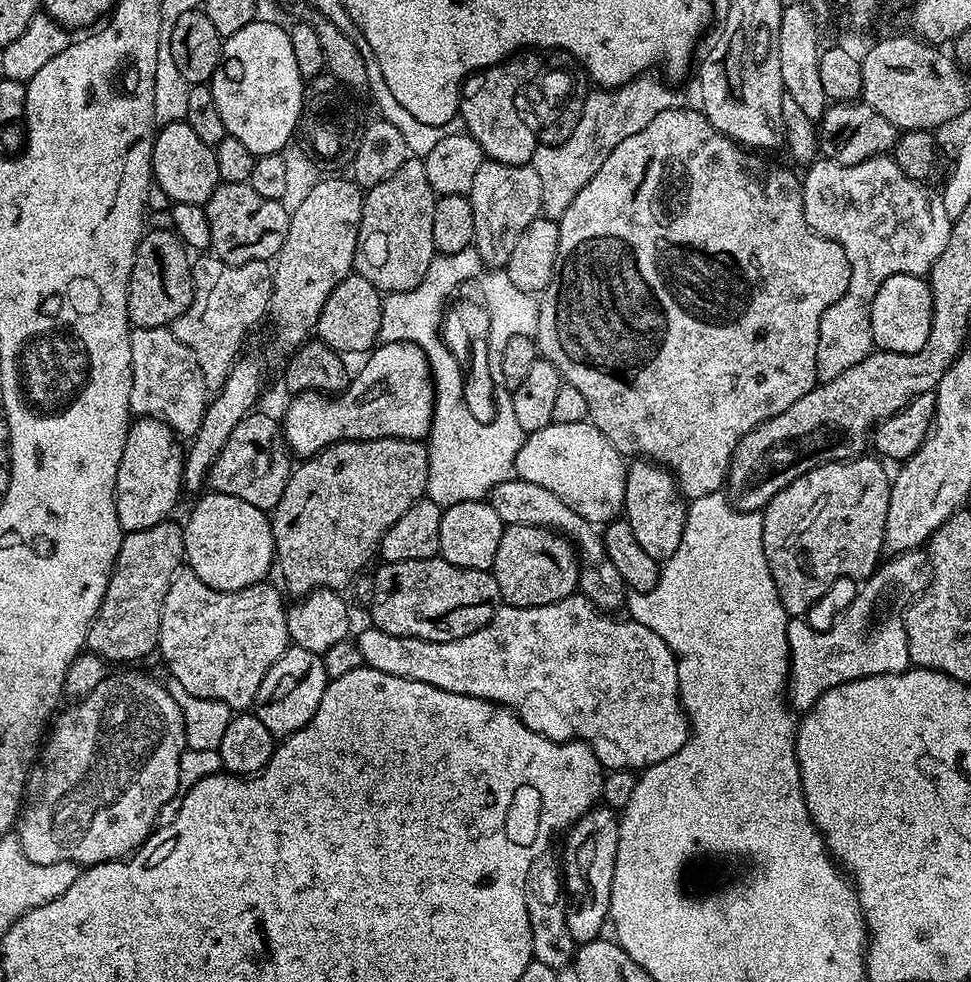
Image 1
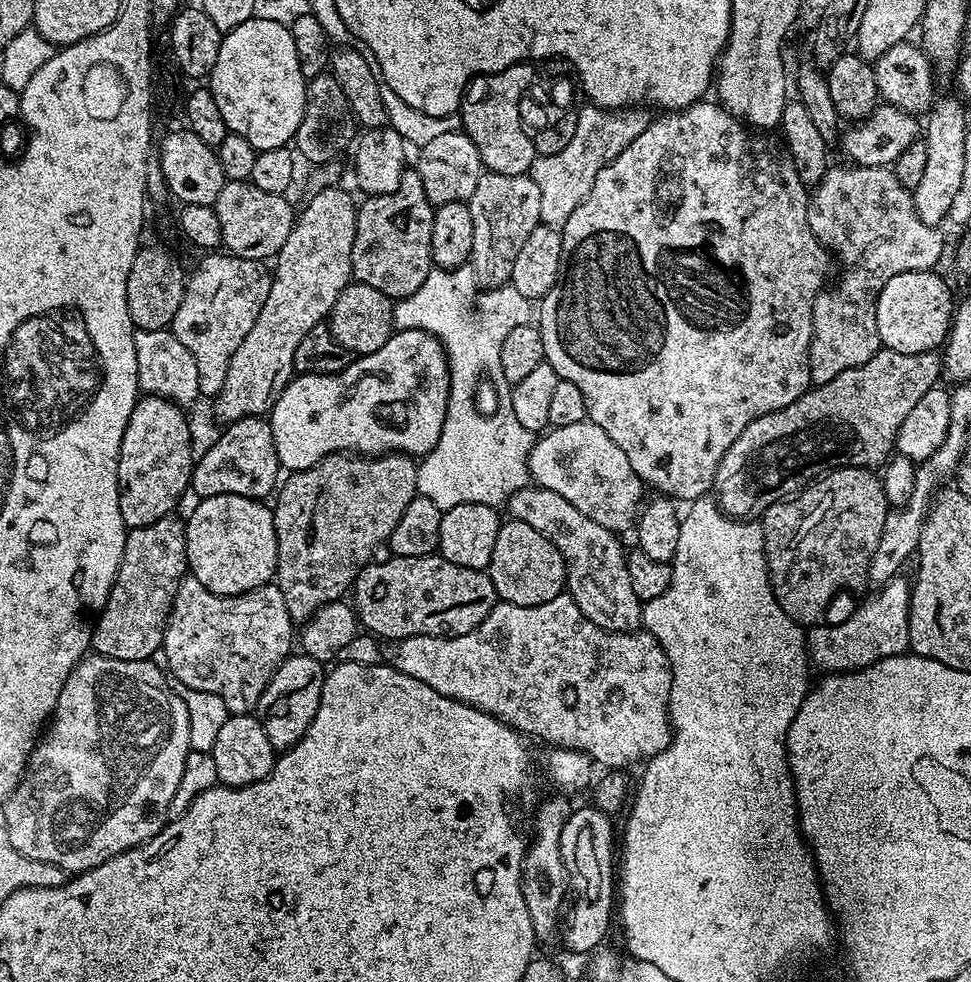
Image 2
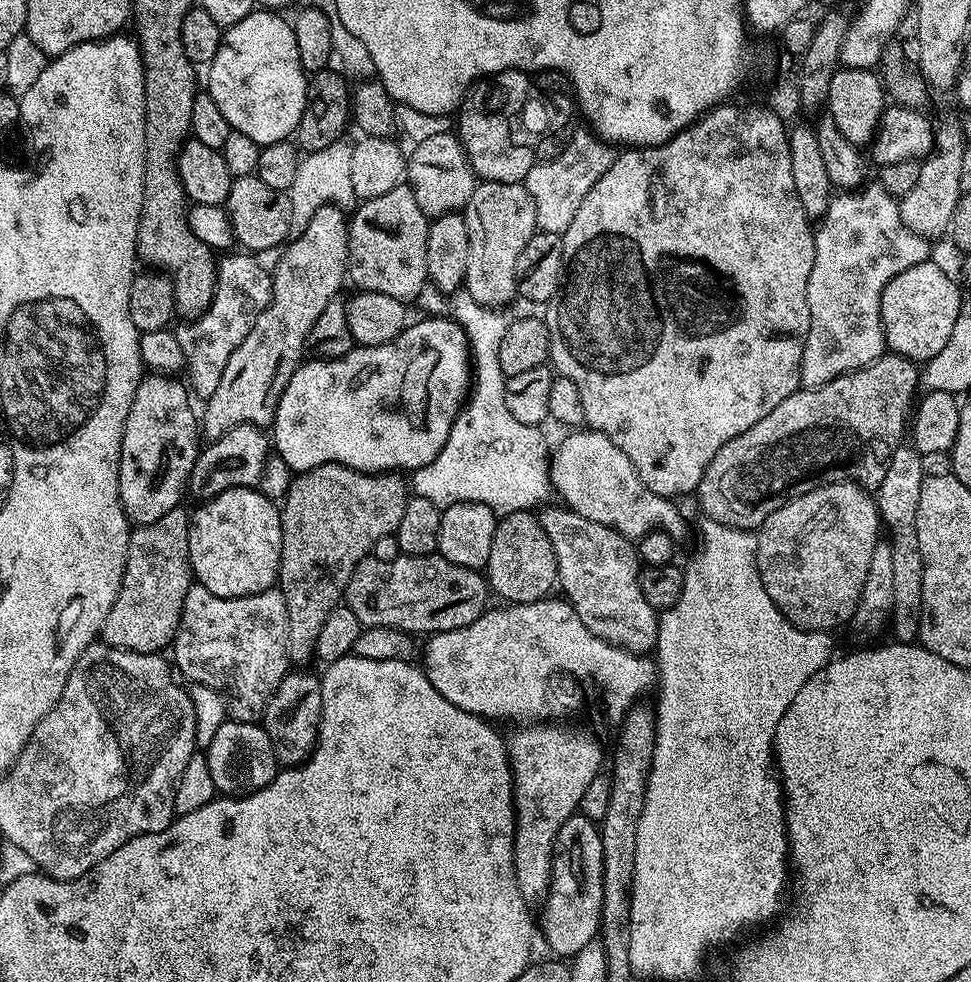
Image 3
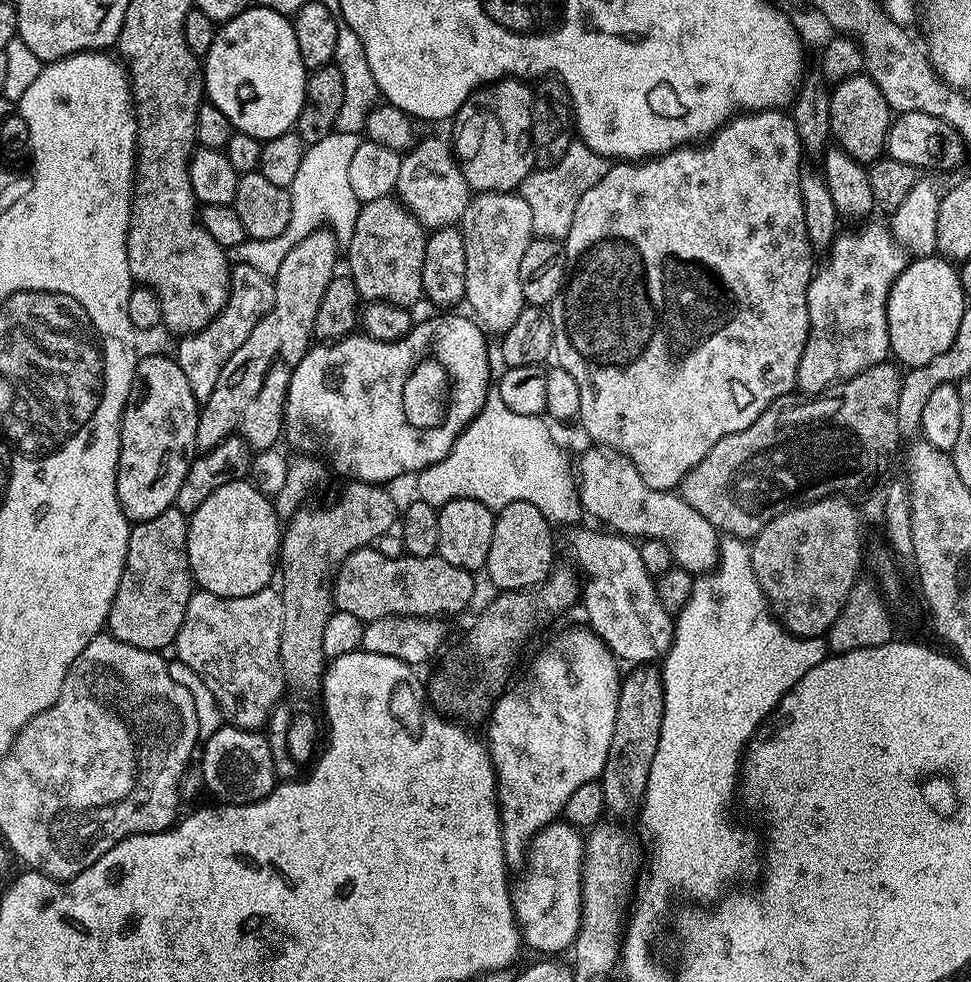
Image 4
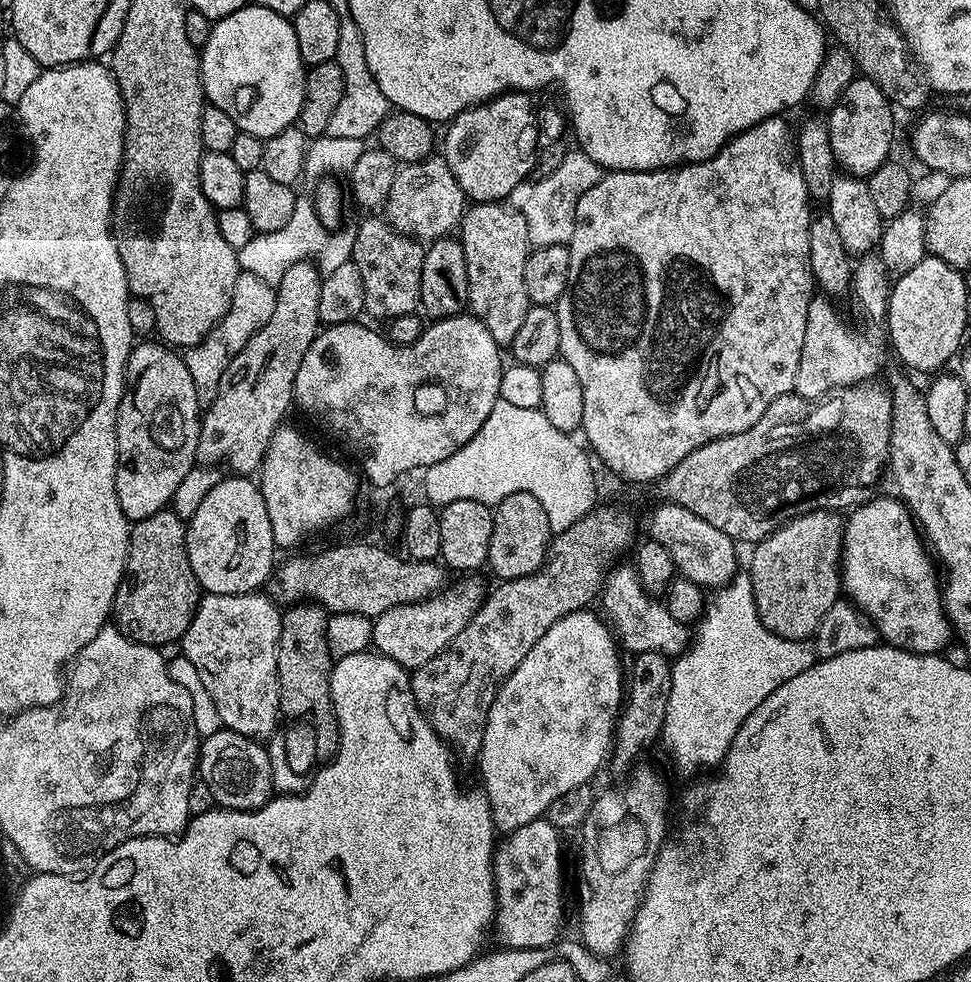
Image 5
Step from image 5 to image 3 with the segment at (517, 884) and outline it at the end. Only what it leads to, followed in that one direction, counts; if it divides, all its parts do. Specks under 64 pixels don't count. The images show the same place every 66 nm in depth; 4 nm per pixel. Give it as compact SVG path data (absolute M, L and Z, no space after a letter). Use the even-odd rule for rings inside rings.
M583 814L572 816L558 830L552 853L552 885L543 901L544 913L538 916L538 928L548 939L553 957L577 956L600 934L600 915L604 897L604 855L599 827ZM565 956L565 957L564 957Z

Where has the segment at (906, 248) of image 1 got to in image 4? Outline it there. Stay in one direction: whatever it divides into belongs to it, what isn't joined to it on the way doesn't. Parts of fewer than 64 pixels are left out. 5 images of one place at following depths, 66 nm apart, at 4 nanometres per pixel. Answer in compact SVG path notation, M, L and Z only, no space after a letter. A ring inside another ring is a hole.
M868 224L857 232L841 231L827 249L824 265L815 269L812 281L808 284L806 302L808 303L808 337L798 362L796 388L804 394L825 392L833 384L857 376L875 364L885 363L889 359L888 323L886 306L892 283L906 270L909 257L904 247L893 238L889 225Z

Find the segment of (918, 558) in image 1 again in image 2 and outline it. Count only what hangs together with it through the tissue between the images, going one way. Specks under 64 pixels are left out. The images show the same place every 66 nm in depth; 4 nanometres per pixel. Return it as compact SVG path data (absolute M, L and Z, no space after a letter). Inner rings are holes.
M898 574L873 592L876 593L841 624L832 624L829 628L816 626L807 633L808 655L811 663L821 668L821 673L855 672L882 658L903 656L909 651L908 604L912 601L912 584Z

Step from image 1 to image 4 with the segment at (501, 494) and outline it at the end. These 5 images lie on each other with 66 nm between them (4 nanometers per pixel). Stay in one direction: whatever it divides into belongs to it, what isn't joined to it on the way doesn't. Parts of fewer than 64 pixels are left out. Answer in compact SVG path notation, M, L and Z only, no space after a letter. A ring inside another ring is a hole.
M580 527L567 529L568 552L582 573L582 608L584 604L587 627L602 638L617 661L629 660L632 666L659 661L672 645L674 620L658 602L656 585L646 566L642 566L639 547L629 537L611 530Z

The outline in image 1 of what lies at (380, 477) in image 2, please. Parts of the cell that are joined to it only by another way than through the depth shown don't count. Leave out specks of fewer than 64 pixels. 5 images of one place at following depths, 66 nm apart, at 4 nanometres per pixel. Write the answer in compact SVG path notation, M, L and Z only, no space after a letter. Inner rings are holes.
M393 436L377 440L341 440L297 463L278 506L270 512L275 559L286 592L288 587L287 595L303 598L321 590L344 590L367 566L368 559L377 555L386 530L417 500L425 499L427 491L428 449L418 440L399 440Z

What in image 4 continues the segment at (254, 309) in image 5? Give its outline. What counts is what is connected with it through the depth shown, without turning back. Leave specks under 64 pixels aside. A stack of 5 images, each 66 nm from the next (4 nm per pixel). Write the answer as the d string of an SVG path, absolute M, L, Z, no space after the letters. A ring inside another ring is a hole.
M237 263L228 278L228 301L223 310L202 330L179 337L180 345L174 351L174 359L182 374L186 374L186 382L190 382L190 394L194 394L197 402L208 400L210 394L214 394L222 366L230 362L230 357L238 351L238 346L250 338L254 326L258 326L258 322L262 322L264 315L272 309L275 293L273 277L254 270L253 266Z

